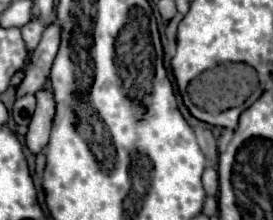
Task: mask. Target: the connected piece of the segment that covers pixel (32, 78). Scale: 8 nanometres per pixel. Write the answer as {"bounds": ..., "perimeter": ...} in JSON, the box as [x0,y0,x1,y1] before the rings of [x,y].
{"bounds":[16,24,60,96],"perimeter":[[[52,24],[44,30],[38,48],[32,52],[32,56],[24,68],[26,76],[24,76],[22,84],[16,88],[18,96],[36,94],[38,90],[44,88],[44,84],[48,82],[50,66],[58,52],[58,44],[60,44],[60,28],[58,28],[58,24]]]}

